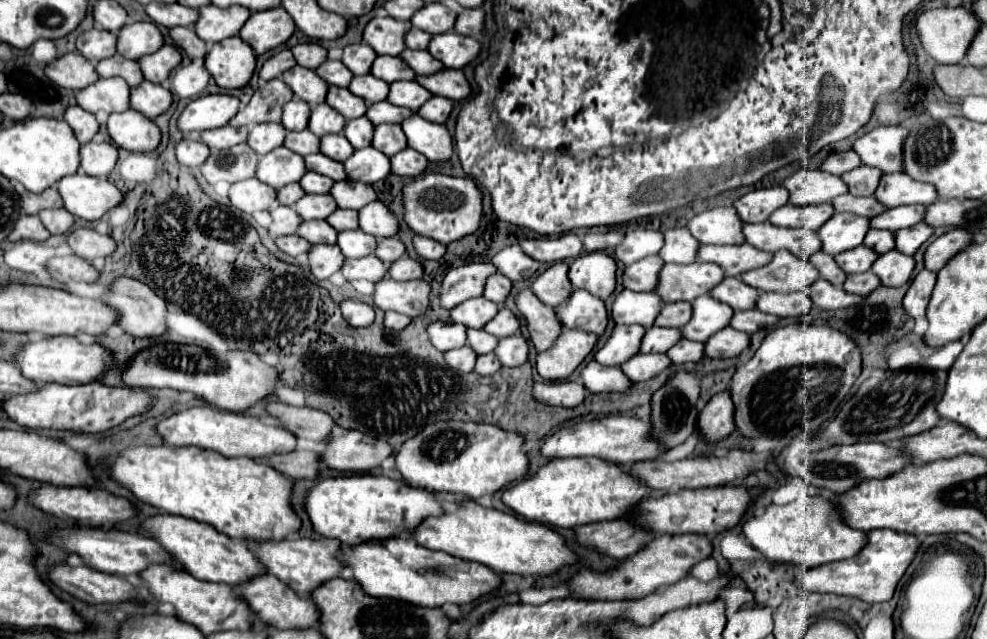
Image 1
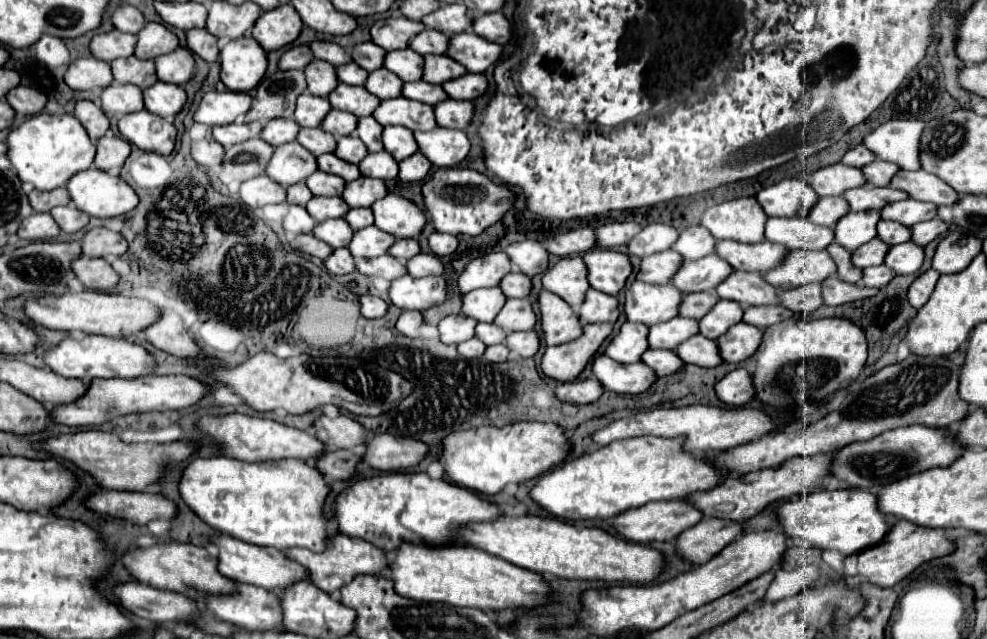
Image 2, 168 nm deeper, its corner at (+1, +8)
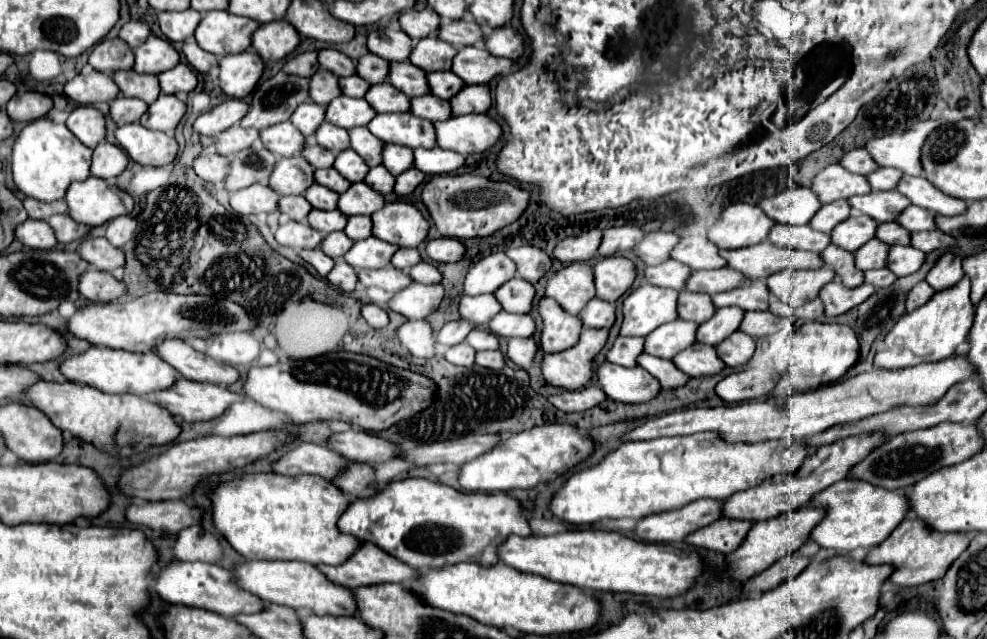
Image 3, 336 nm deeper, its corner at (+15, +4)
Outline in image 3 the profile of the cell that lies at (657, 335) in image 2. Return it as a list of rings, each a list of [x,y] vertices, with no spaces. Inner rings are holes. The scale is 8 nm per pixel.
[[[686,320],[662,324],[652,334],[646,336],[644,352],[672,360],[680,350],[686,350],[696,342],[696,330],[698,330],[698,324],[686,322]]]

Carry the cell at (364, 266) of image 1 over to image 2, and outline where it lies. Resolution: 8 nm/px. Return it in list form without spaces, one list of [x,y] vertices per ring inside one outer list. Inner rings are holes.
[[[382,254],[378,258],[356,258],[356,270],[366,276],[382,276],[386,280],[396,280],[406,274],[406,266],[402,260],[396,260],[390,254]]]

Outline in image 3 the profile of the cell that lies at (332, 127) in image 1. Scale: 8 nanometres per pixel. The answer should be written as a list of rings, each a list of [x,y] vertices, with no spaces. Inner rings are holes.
[[[324,122],[318,132],[316,132],[316,140],[320,146],[324,146],[326,150],[332,150],[334,154],[338,154],[340,150],[348,150],[350,142],[348,142],[348,130],[338,128],[330,122]]]

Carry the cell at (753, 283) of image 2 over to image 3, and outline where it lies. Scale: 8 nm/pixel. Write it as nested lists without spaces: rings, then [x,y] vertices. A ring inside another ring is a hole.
[[[764,280],[752,282],[750,286],[740,286],[728,292],[720,292],[712,296],[712,302],[716,308],[724,306],[740,306],[742,310],[768,310],[768,286]]]

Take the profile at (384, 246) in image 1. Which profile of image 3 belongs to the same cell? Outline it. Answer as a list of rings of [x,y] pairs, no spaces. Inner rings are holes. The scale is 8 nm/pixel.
[[[400,248],[392,258],[392,266],[398,270],[410,270],[418,262],[422,262],[422,258],[416,248]]]

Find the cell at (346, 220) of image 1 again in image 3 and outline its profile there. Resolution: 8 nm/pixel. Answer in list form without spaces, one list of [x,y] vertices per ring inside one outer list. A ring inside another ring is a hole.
[[[350,216],[344,232],[352,240],[364,240],[372,236],[372,218],[370,216]]]

